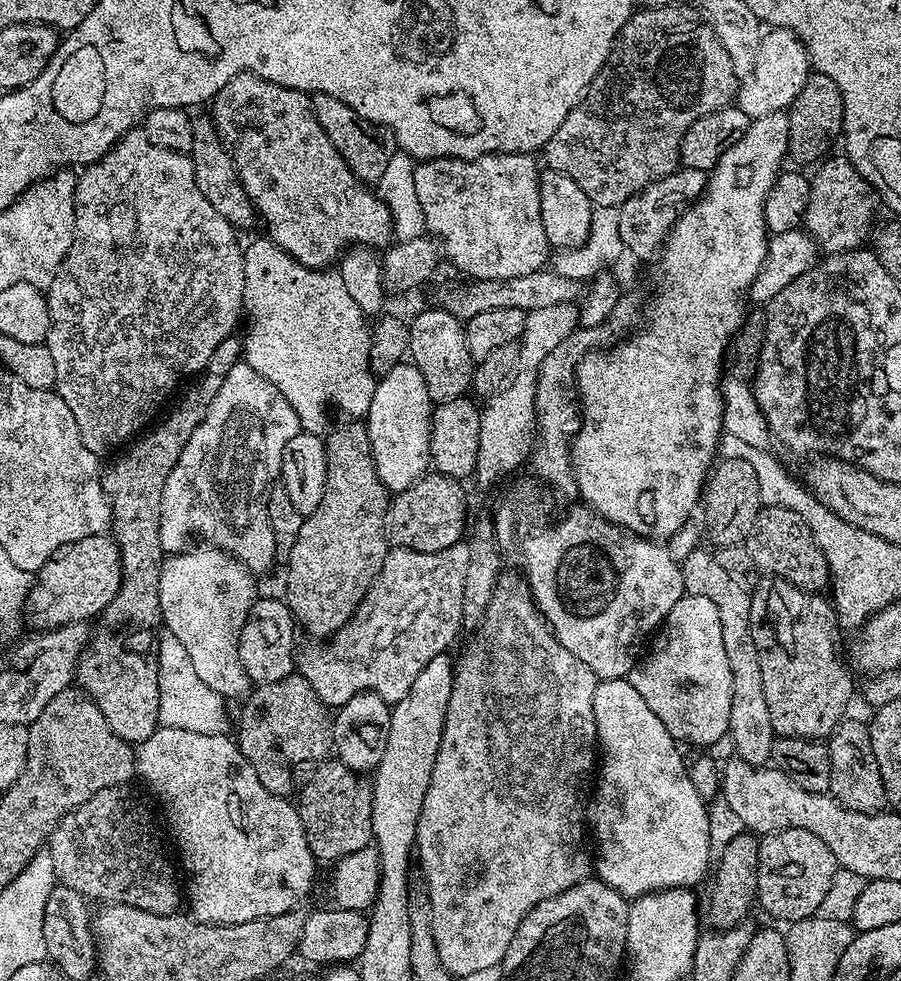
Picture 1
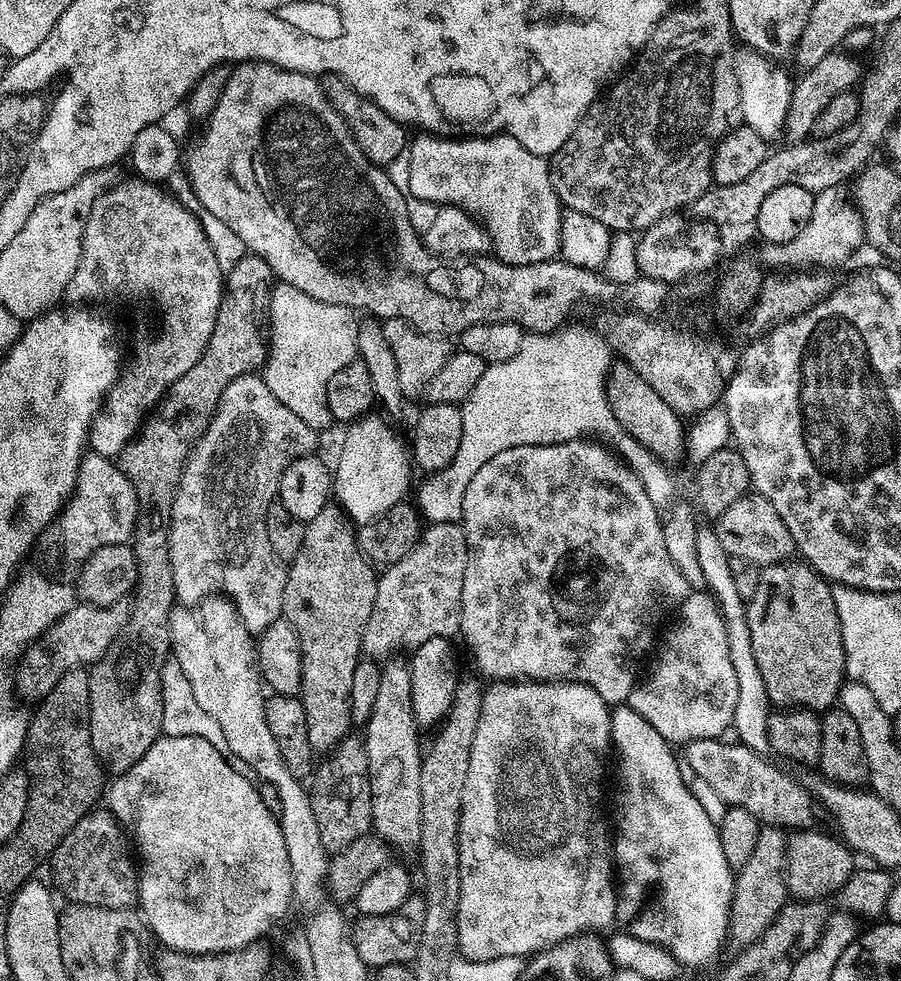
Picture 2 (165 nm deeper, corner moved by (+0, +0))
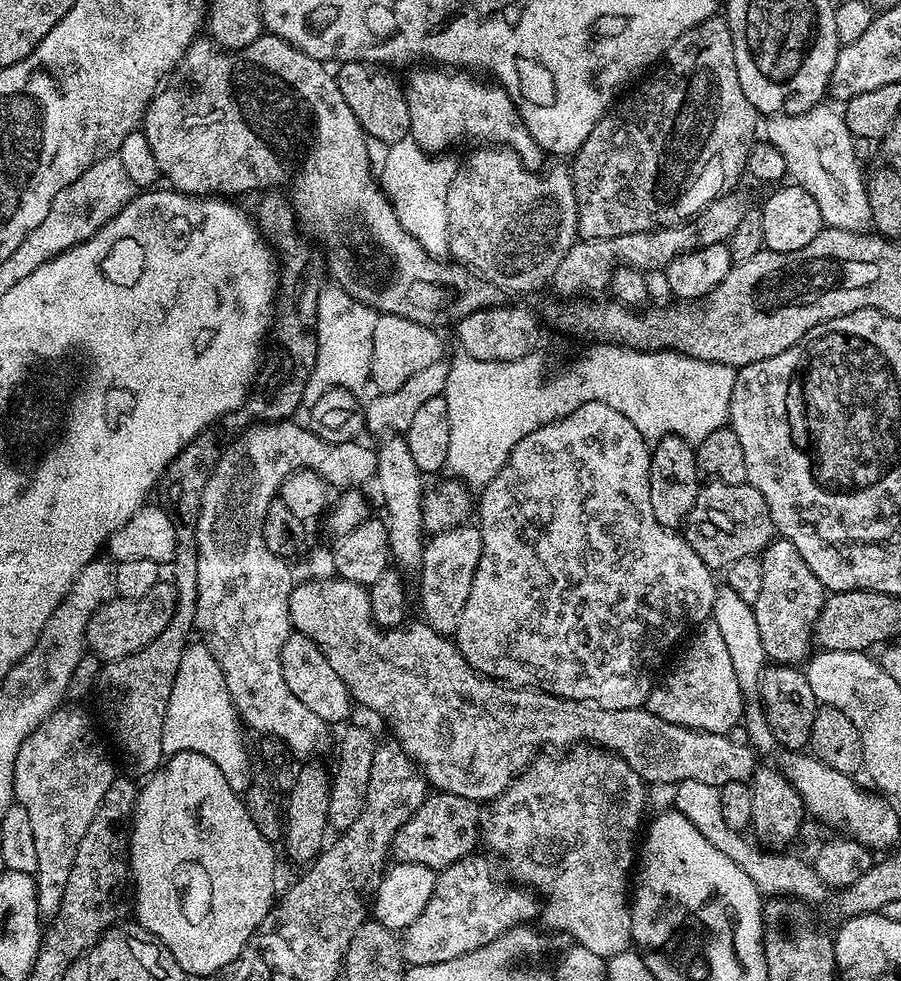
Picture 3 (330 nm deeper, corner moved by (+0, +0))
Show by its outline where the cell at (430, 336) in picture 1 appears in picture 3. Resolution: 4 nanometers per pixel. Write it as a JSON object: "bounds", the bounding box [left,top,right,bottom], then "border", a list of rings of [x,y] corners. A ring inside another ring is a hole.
{"bounds":[371,315,445,393],"border":[[[377,315],[374,322],[374,354],[372,355],[371,383],[376,383],[377,393],[398,390],[408,378],[423,370],[431,363],[436,363],[445,355],[444,344],[440,341],[441,333],[424,324],[410,322],[401,316]]]}

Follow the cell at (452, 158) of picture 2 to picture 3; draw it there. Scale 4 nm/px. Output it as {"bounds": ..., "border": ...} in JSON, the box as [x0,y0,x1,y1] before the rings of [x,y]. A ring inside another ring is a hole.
{"bounds":[403,70,541,170],"border":[[[452,70],[432,71],[436,72],[416,72],[409,78],[408,84],[406,80],[403,85],[406,106],[410,110],[410,135],[418,142],[418,146],[422,146],[428,154],[444,154],[452,150],[448,148],[454,147],[455,144],[477,140],[475,143],[480,146],[503,146],[515,152],[528,169],[536,170],[541,167],[540,147],[534,142],[534,138],[530,138],[514,102],[505,94],[503,88],[493,86],[491,83],[479,84],[478,81],[471,80],[476,79],[471,75],[457,74]]]}

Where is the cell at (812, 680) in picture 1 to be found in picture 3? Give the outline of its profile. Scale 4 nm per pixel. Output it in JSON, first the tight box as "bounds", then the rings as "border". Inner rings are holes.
{"bounds":[751,539,826,665],"border":[[[773,539],[764,549],[760,561],[762,591],[758,593],[758,602],[751,607],[758,622],[765,654],[769,661],[778,664],[799,665],[809,659],[814,648],[816,619],[826,599],[824,583],[816,577],[814,570],[810,570],[810,566],[806,566],[806,558],[798,554],[789,540]]]}

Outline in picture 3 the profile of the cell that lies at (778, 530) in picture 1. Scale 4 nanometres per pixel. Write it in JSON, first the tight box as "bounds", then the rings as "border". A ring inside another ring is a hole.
{"bounds":[682,480,777,570],"border":[[[712,480],[705,483],[696,495],[688,519],[682,525],[682,535],[708,568],[723,570],[738,558],[760,556],[772,543],[777,531],[770,518],[770,506],[766,506],[766,498],[758,494],[753,484],[727,484]]]}

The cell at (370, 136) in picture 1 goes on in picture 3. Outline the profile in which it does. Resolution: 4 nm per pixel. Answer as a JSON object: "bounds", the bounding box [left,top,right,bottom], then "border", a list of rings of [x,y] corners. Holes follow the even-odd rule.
{"bounds":[334,60,410,146],"border":[[[350,60],[339,65],[334,75],[338,90],[342,90],[342,98],[346,98],[346,106],[354,110],[354,118],[362,126],[364,135],[369,141],[376,140],[381,146],[394,142],[402,142],[402,138],[410,135],[410,110],[406,106],[406,98],[401,81],[391,76],[391,71],[381,70],[379,67]]]}

